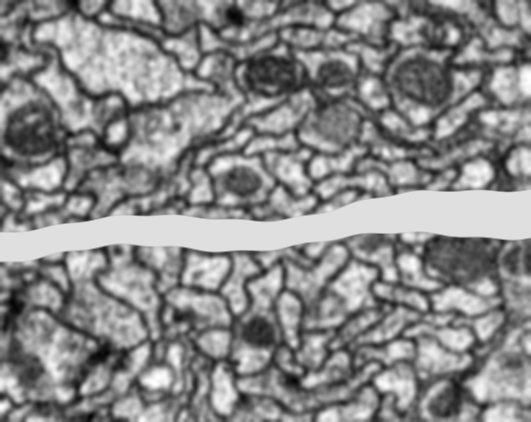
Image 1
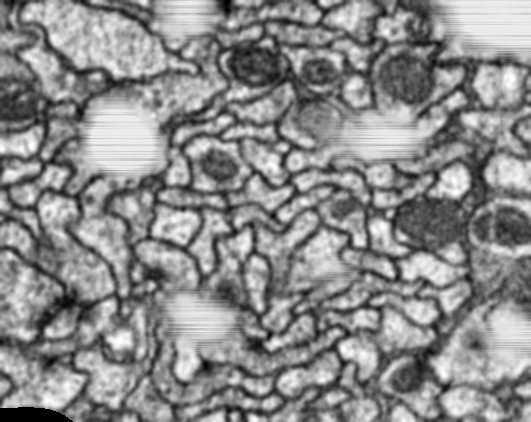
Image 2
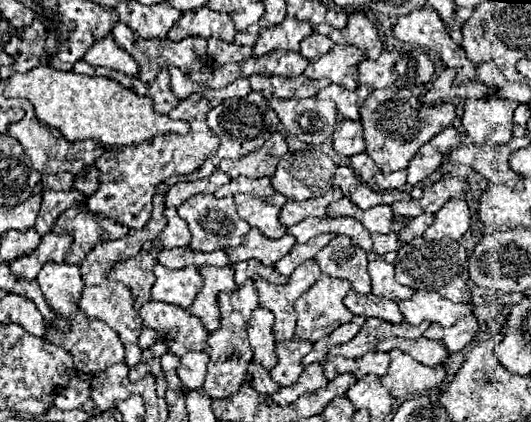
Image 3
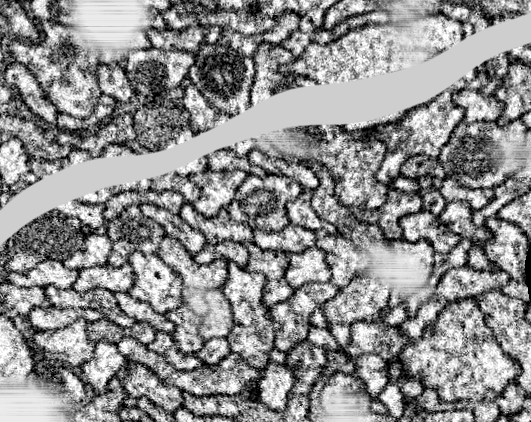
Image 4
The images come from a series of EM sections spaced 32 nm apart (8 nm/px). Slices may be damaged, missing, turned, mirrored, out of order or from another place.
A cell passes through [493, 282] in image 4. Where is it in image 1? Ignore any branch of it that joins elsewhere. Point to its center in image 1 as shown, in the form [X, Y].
[41, 294]

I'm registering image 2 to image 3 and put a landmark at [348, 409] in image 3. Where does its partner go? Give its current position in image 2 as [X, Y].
[335, 361]

